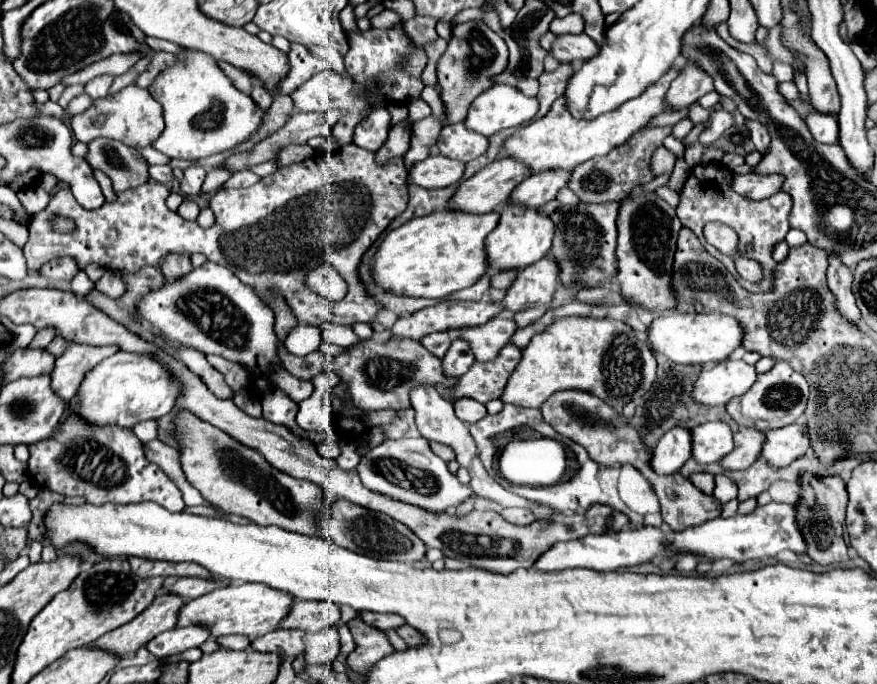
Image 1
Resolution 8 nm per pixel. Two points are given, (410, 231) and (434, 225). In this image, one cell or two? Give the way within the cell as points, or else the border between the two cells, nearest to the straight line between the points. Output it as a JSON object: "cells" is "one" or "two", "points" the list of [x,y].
{"cells":"one","points":[[427,222]]}

